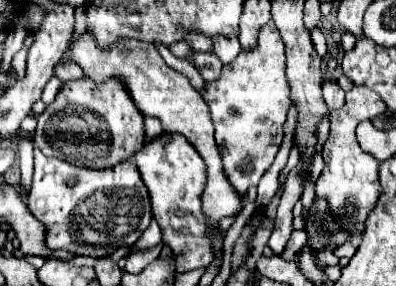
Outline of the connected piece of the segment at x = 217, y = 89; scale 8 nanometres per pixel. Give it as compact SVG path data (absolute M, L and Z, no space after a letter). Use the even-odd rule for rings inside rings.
M265 24L259 30L259 44L255 50L243 50L233 62L223 64L221 76L215 82L207 82L203 86L203 100L211 108L213 124L215 124L215 142L219 146L223 158L223 170L231 186L239 196L245 196L249 186L257 186L261 176L273 164L275 154L283 142L283 124L287 120L287 110L291 106L287 76L285 76L285 46L279 38L279 30L275 24Z

